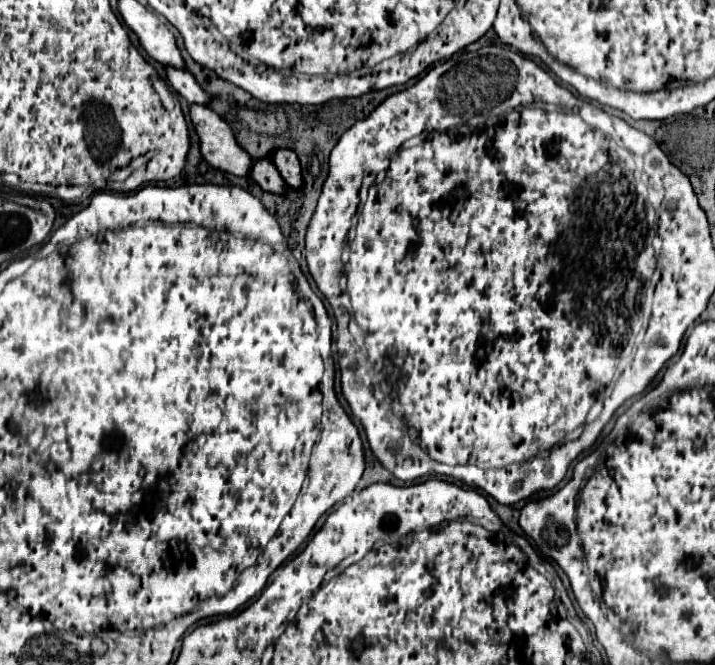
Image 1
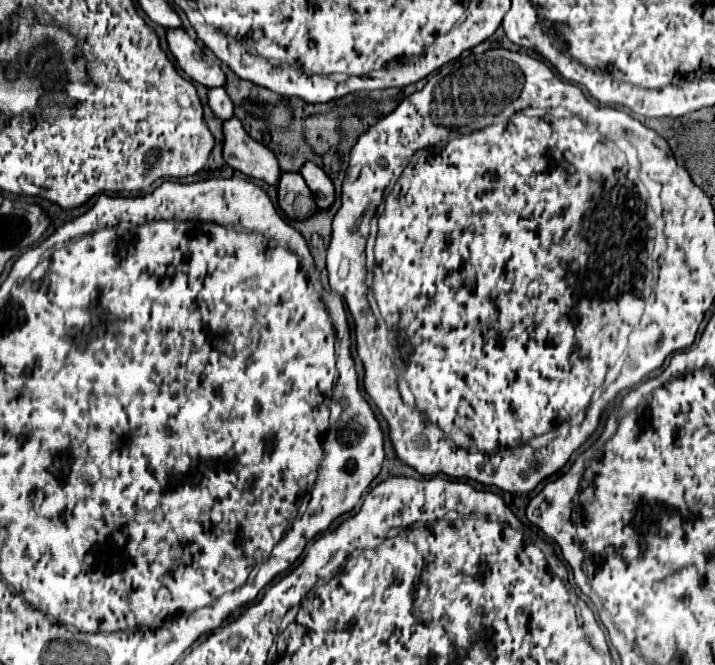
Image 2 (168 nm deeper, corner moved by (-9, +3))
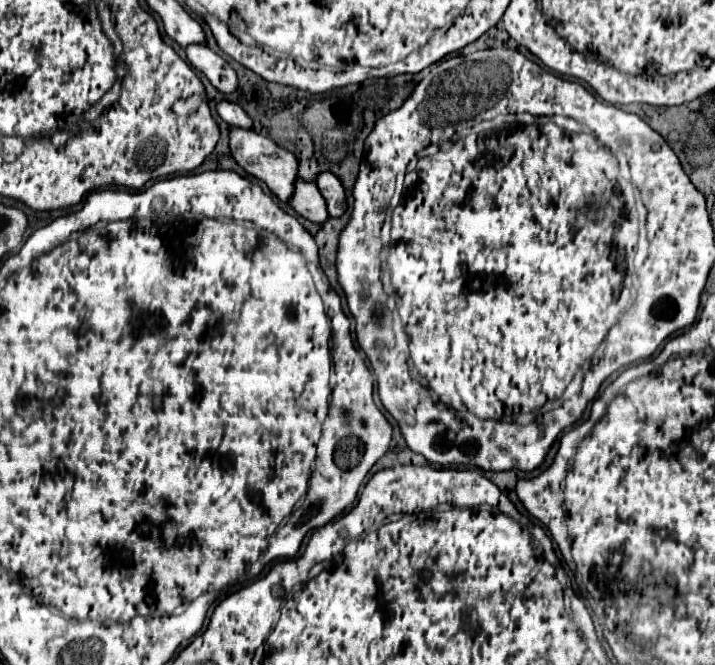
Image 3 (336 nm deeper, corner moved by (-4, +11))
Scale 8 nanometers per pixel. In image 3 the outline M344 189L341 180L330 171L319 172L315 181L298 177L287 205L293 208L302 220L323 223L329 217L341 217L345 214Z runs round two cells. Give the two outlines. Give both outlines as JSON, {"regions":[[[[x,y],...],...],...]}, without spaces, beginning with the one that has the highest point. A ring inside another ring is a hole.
{"regions":[[[[322,171],[316,175],[315,184],[324,201],[326,201],[329,217],[341,217],[345,214],[345,188],[343,188],[341,180],[330,171]]],[[[298,177],[294,182],[294,189],[287,205],[293,208],[302,220],[323,223],[329,218],[326,201],[318,191],[315,181],[307,181]]]]}

